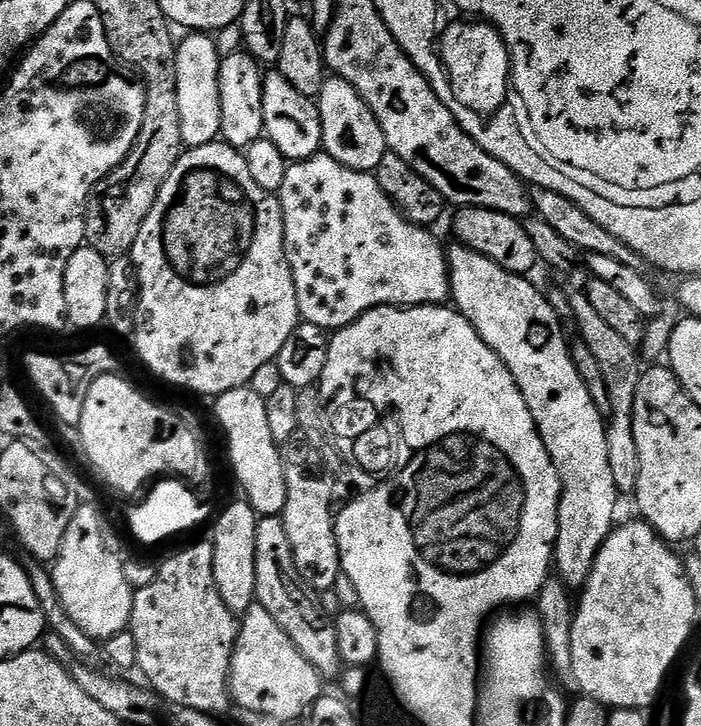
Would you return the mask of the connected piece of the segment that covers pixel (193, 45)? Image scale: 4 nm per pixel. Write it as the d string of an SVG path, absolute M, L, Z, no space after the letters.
M188 34L176 45L178 70L178 118L182 118L182 142L185 149L217 143L222 126L222 102L218 94L220 51L208 34Z

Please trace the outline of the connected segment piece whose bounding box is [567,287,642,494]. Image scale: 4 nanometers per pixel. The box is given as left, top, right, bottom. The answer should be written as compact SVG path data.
M583 287L567 293L568 307L571 315L576 315L576 322L580 326L579 339L594 354L598 366L602 370L602 378L606 378L606 390L610 396L611 416L607 417L606 446L610 458L610 474L614 474L614 486L617 493L635 493L638 486L640 463L638 462L638 442L634 440L634 400L638 394L638 382L642 371L641 353L637 345L626 342L602 319L594 310L587 291Z

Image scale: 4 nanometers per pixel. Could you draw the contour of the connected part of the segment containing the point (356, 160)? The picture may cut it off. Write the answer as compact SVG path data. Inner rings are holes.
M329 75L320 91L318 103L322 118L323 151L350 170L375 173L384 153L388 151L388 143L382 134L382 126L378 126L378 118L374 118L370 106L366 106L358 90L354 90L354 86L350 86L350 82L341 76Z

